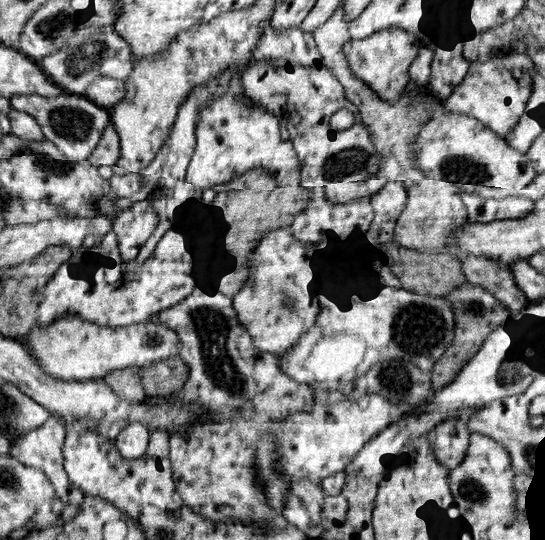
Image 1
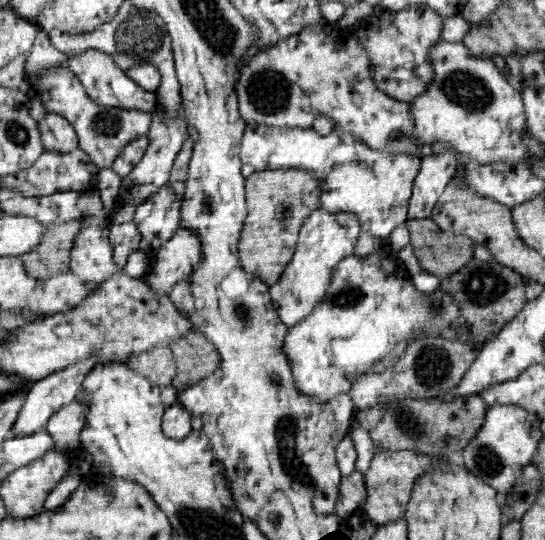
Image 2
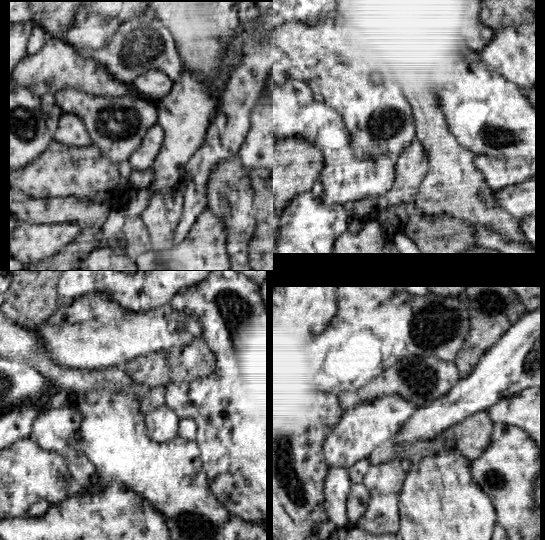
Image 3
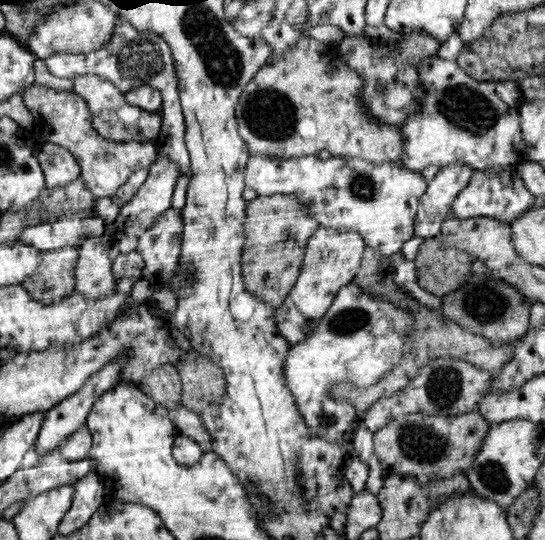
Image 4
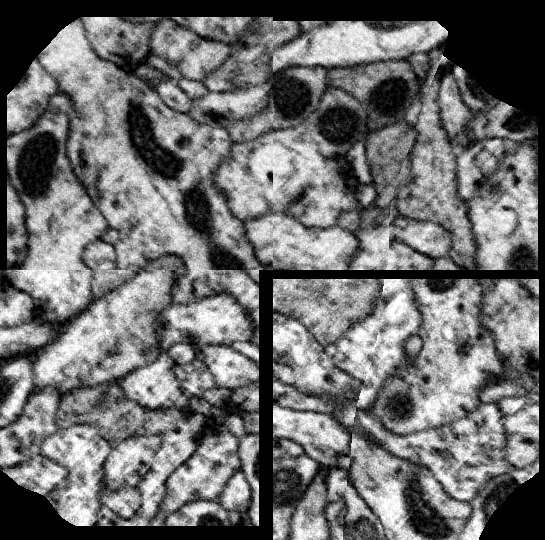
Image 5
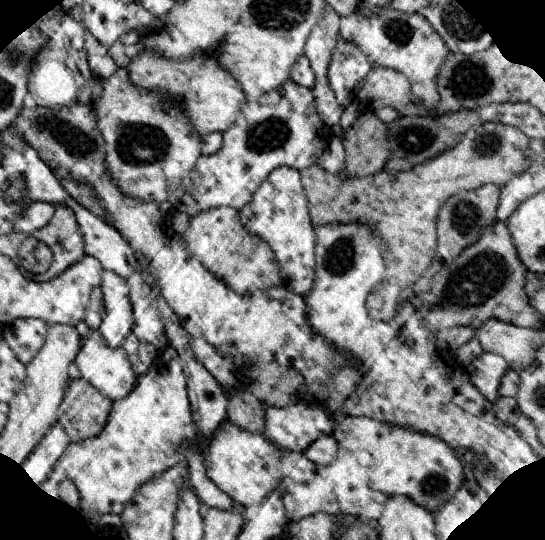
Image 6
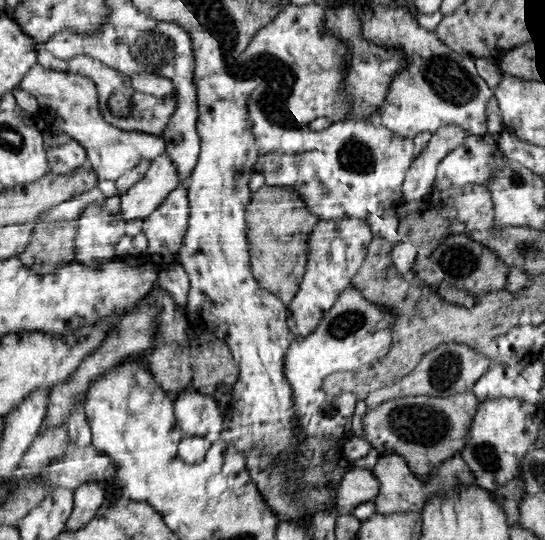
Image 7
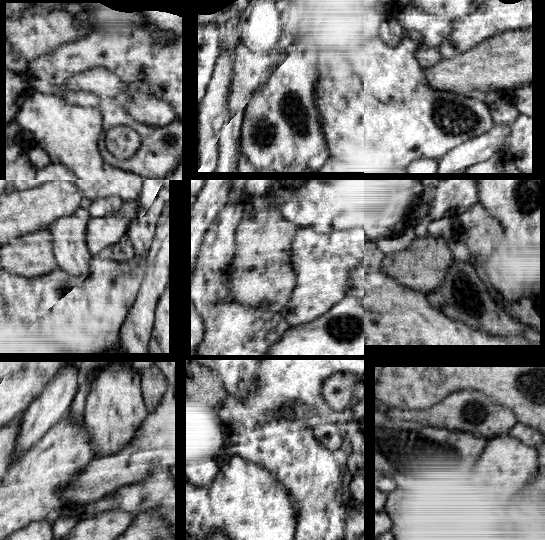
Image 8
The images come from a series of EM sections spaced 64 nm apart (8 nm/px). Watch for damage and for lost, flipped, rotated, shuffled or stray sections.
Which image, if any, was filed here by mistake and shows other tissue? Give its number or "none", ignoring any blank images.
none

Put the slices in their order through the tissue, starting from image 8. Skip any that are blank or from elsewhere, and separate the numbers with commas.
8, 6, 7, 4, 2, 5, 3, 1

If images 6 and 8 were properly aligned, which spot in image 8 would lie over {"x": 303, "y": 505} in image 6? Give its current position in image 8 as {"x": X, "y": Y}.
{"x": 126, "y": 499}

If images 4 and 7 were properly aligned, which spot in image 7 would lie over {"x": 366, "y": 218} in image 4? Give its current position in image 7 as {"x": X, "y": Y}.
{"x": 356, "y": 185}

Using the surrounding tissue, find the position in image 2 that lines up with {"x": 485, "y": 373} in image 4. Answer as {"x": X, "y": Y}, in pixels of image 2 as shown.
{"x": 477, "y": 355}

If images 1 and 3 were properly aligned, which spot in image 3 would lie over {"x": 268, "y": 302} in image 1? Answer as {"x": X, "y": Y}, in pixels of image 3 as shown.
{"x": 293, "y": 303}

